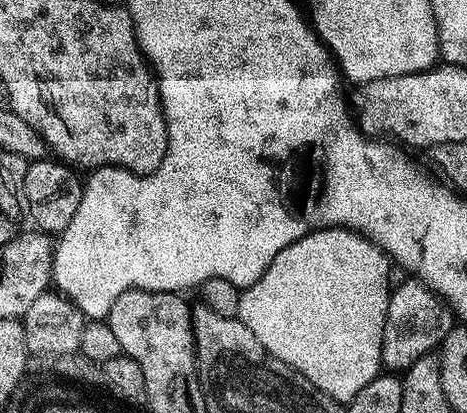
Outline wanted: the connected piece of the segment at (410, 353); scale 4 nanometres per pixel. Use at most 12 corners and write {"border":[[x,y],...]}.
{"border":[[422,282],[392,289],[382,365],[406,372],[445,333],[444,307]]}

